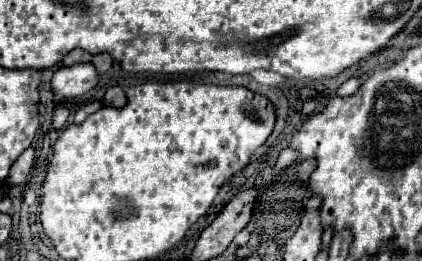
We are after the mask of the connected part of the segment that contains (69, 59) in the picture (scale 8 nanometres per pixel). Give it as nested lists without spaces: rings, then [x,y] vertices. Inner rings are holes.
[[[71,50],[65,58],[63,58],[63,66],[71,66],[73,62],[91,62],[91,54],[85,50]]]

